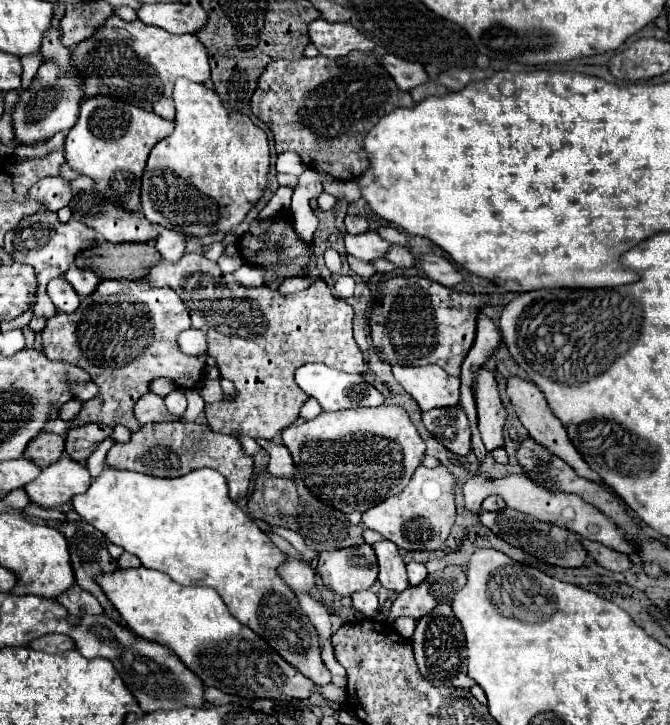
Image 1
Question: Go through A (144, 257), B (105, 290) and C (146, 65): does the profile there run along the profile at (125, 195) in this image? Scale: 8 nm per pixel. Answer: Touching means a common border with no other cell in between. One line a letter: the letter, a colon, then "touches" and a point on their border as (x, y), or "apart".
A: apart
B: apart
C: touches (132, 103)

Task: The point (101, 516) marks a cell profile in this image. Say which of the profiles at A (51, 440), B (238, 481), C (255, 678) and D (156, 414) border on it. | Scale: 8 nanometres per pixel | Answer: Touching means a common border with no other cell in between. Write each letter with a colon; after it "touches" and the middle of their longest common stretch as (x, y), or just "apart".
A: apart
B: touches (179, 476)
C: touches (231, 615)
D: apart

